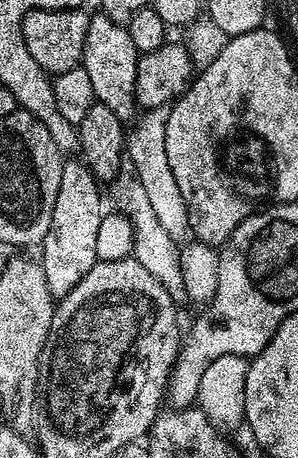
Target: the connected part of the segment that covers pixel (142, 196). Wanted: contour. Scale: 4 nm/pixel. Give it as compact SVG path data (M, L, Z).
M121 172L116 181L111 183L110 190L113 200L116 201L115 209L125 214L134 228L132 254L138 260L138 264L142 264L142 268L146 268L146 272L150 272L150 276L154 276L154 280L158 280L158 284L162 284L162 288L170 292L170 300L178 304L187 303L189 296L180 271L180 246L168 235L168 230L164 227L155 204L152 203L155 202L153 195L148 194L146 188L142 188L136 175L131 172Z

